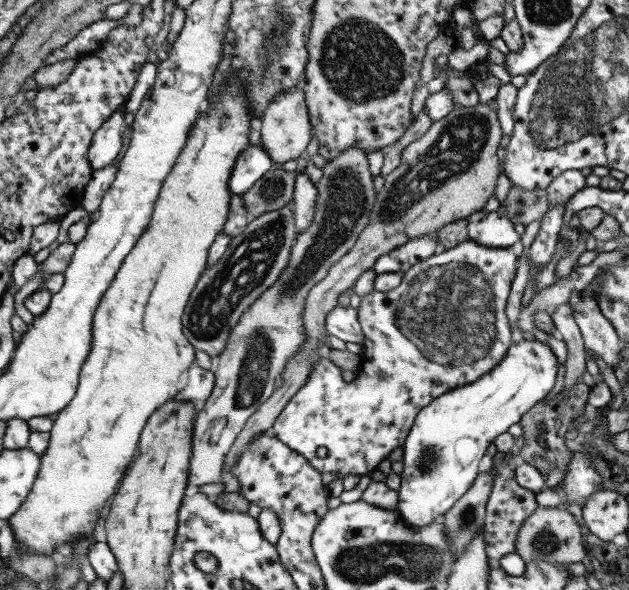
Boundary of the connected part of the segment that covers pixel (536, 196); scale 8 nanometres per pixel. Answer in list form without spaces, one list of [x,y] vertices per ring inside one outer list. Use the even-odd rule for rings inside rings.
[[[510,189],[506,200],[505,215],[515,225],[529,225],[541,220],[548,210],[546,190]]]

